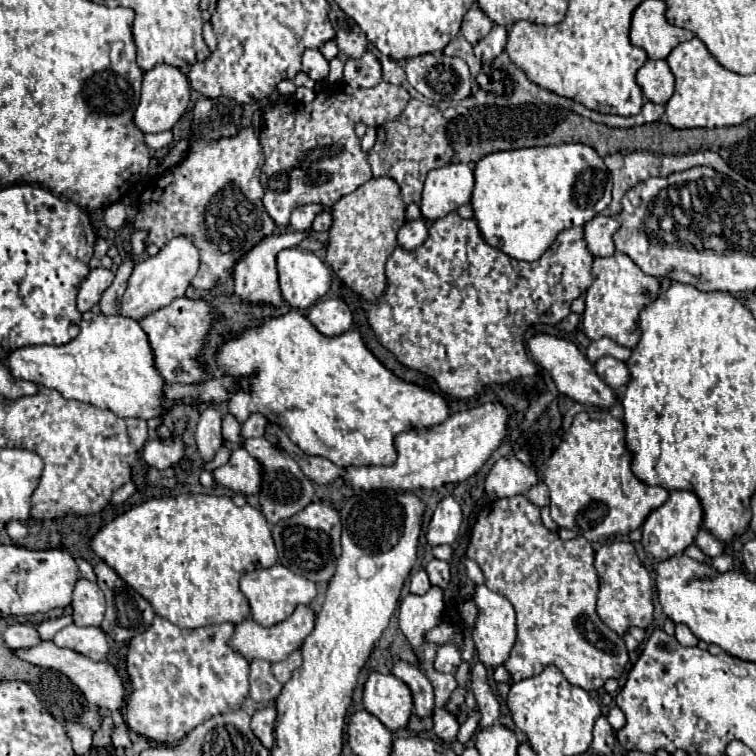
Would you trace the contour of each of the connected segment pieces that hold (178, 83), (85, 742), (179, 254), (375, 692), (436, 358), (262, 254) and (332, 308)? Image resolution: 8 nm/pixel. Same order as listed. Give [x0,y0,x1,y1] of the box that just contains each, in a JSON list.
[[133,64,191,134],[65,722,93,754],[121,236,199,320],[363,672,413,732],[367,212,593,398],[235,232,308,308],[307,298,353,336]]

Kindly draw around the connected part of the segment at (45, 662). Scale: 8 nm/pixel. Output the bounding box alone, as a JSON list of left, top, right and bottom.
[13,614,125,710]

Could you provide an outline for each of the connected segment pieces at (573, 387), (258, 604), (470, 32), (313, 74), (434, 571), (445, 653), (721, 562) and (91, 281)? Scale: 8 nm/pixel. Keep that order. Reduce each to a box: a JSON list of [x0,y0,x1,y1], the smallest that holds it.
[[527,334,617,408],[239,564,317,626],[461,4,493,44],[301,50,329,80],[425,558,449,588],[435,642,461,674],[711,554,733,572],[77,268,113,312]]

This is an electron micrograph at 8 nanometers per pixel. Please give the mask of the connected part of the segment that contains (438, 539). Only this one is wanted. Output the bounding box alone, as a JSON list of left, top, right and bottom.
[425,496,461,546]

